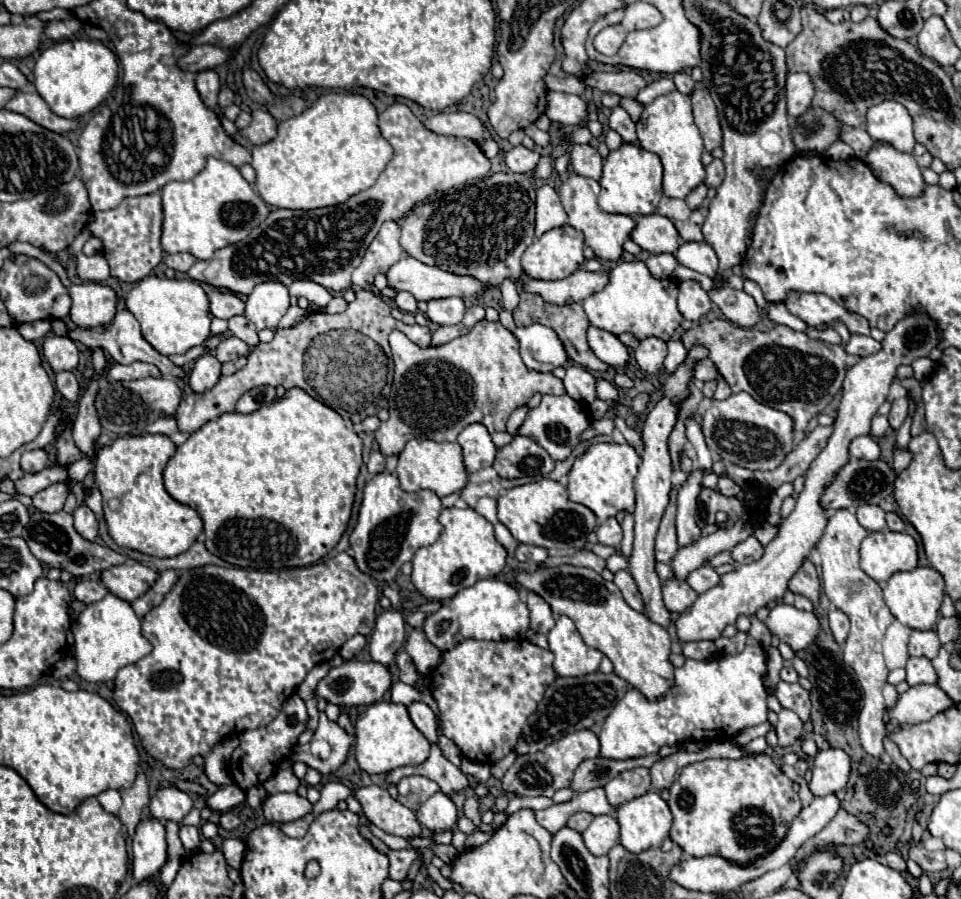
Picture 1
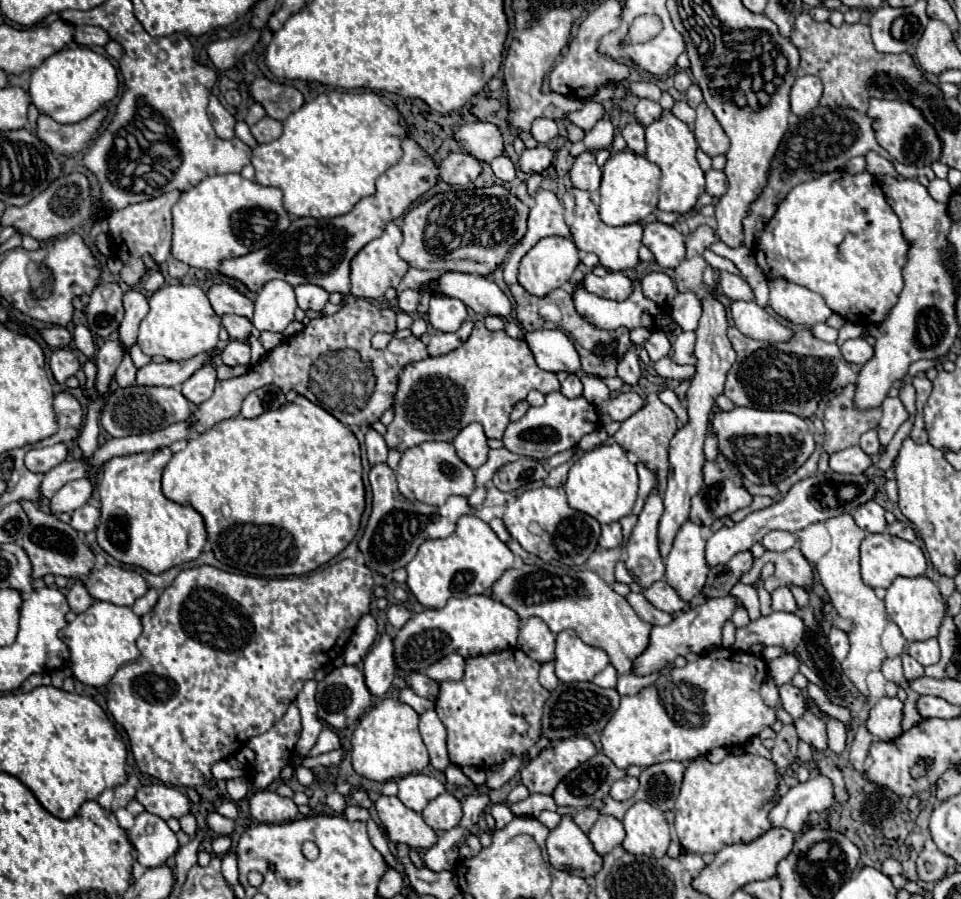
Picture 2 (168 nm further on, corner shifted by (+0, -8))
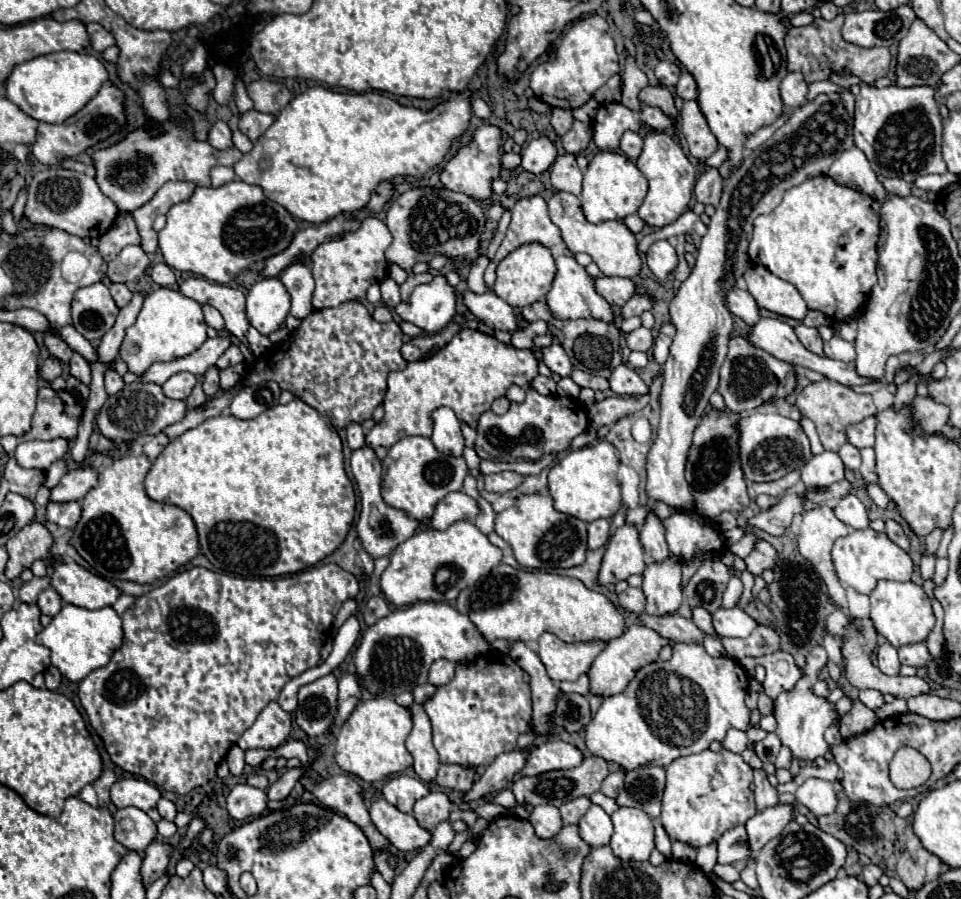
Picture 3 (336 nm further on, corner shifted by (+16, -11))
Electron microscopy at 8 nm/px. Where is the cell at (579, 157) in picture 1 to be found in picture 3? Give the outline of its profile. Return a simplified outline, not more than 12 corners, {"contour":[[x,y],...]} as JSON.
{"contour":[[572,154],[550,170],[554,190],[580,196],[582,172]]}

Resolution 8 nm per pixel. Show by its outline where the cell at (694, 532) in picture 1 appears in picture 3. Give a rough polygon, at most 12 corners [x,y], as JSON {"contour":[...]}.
{"contour":[[676,556],[644,570],[646,614],[664,616],[682,602]]}

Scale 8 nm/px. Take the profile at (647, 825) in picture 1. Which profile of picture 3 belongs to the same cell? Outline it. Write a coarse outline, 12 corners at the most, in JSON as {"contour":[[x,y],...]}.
{"contour":[[640,808],[612,814],[610,848],[624,862],[648,860],[652,818]]}

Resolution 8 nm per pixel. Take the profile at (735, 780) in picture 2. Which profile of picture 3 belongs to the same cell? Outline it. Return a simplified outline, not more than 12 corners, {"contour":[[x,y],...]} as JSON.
{"contour":[[730,750],[666,766],[662,824],[706,846],[756,814]]}

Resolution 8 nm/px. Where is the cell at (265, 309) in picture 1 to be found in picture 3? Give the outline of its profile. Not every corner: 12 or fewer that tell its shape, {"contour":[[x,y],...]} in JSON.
{"contour":[[280,278],[256,282],[246,298],[260,334],[282,326],[290,294]]}

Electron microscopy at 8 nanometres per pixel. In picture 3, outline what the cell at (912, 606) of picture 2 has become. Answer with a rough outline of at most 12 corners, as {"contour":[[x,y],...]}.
{"contour":[[880,580],[870,618],[894,648],[924,642],[932,602],[914,582]]}

